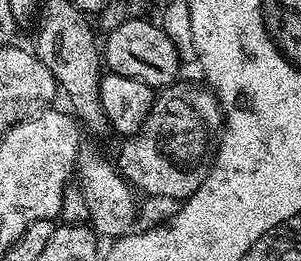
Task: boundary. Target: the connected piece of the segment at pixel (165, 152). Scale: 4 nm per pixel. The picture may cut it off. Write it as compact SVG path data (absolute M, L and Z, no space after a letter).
M175 84L157 91L139 133L127 137L118 150L116 165L131 187L154 198L191 198L210 173L216 143L222 133L222 105L213 90Z

